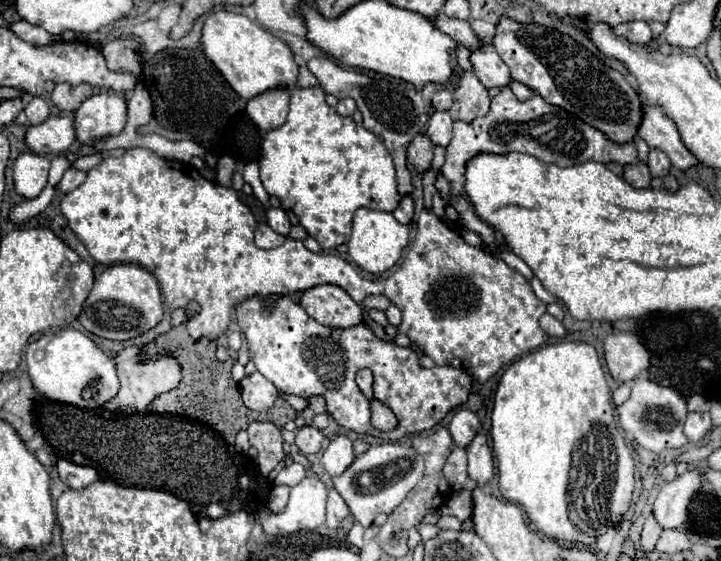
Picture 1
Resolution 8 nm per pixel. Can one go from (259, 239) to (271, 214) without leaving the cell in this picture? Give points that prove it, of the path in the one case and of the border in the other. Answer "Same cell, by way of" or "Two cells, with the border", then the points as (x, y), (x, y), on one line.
Two cells, with the border (267, 223), (276, 233), (283, 235), (285, 238)

